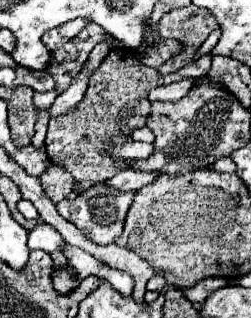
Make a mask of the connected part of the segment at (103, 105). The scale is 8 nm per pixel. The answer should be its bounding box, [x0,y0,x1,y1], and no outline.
[46,48,211,188]

